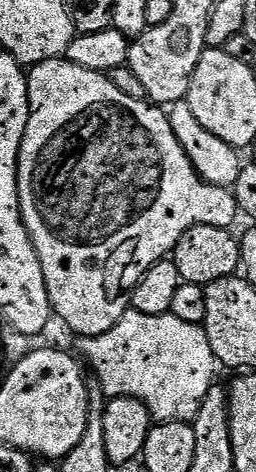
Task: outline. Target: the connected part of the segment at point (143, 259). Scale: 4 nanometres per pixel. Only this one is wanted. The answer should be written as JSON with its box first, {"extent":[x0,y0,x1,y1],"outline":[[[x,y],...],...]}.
{"extent":[18,57,240,338],"outline":[[[61,57],[38,62],[29,67],[28,81],[30,119],[18,157],[18,195],[22,219],[36,248],[36,256],[40,256],[40,268],[44,268],[44,284],[48,288],[53,313],[57,317],[59,314],[78,336],[95,338],[111,330],[126,315],[130,305],[130,293],[136,288],[140,276],[144,276],[144,272],[148,272],[152,264],[167,257],[184,232],[188,232],[194,226],[233,227],[233,222],[240,218],[238,201],[227,187],[208,184],[198,175],[196,168],[188,160],[180,140],[176,140],[176,132],[172,132],[172,124],[165,109],[149,101],[141,102],[132,100],[132,96],[124,96],[124,92],[120,92],[120,88],[116,88],[116,84],[112,84],[107,75],[97,74],[88,68],[80,68],[66,61],[65,57]]]}

